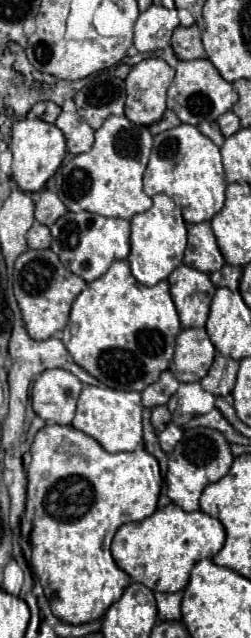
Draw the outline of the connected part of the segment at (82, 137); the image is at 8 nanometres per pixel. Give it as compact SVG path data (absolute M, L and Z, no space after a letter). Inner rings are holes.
M62 111L54 125L64 133L70 153L78 155L78 153L90 151L94 143L94 129L78 113Z

